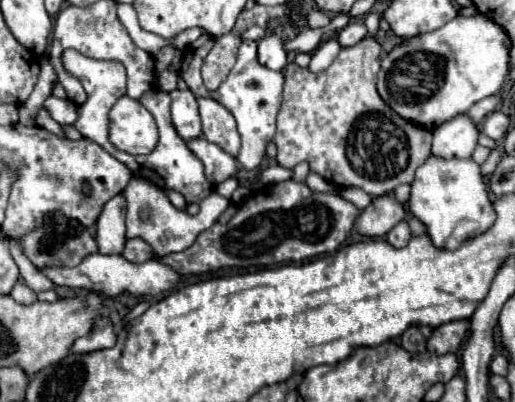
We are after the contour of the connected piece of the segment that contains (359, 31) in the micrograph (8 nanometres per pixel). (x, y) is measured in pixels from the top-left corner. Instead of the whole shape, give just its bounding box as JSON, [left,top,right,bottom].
[337,22,367,46]

